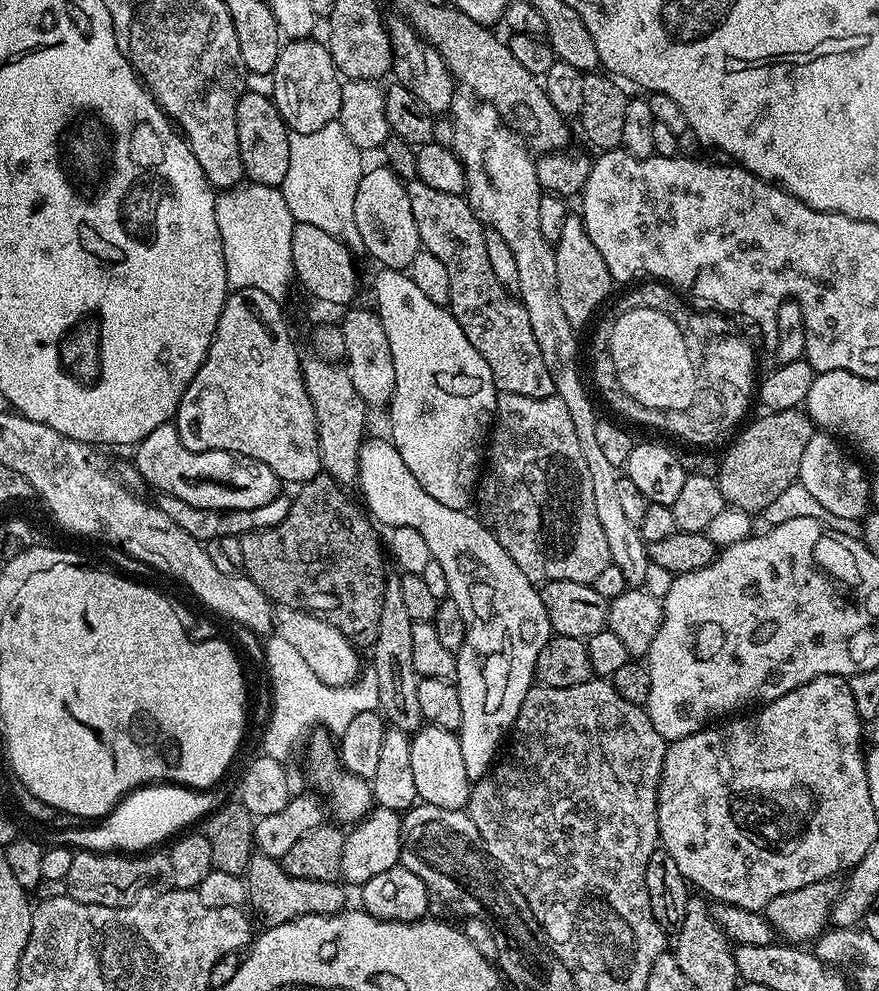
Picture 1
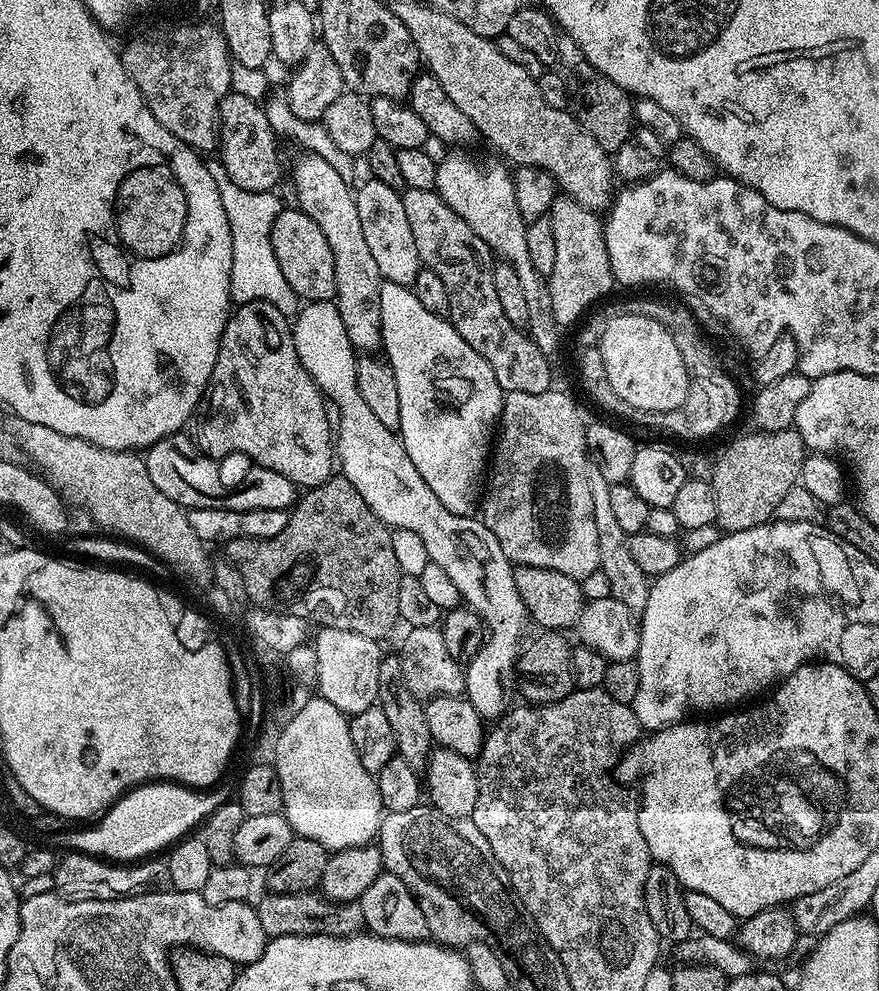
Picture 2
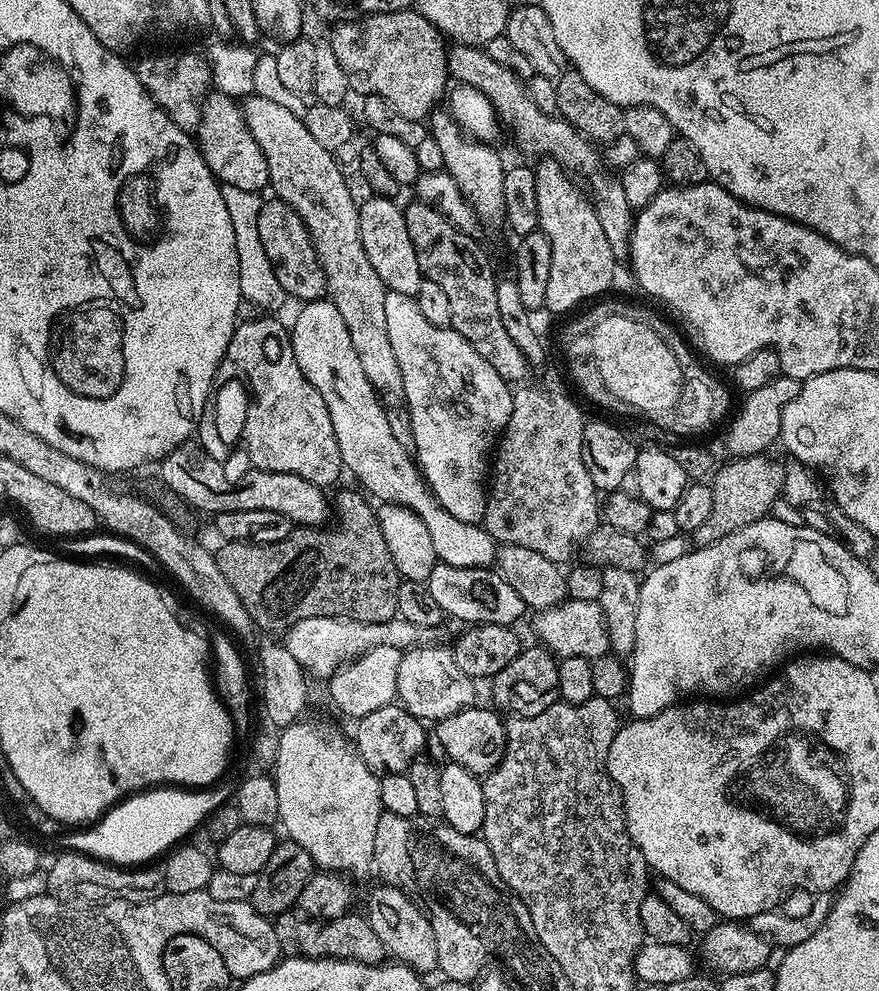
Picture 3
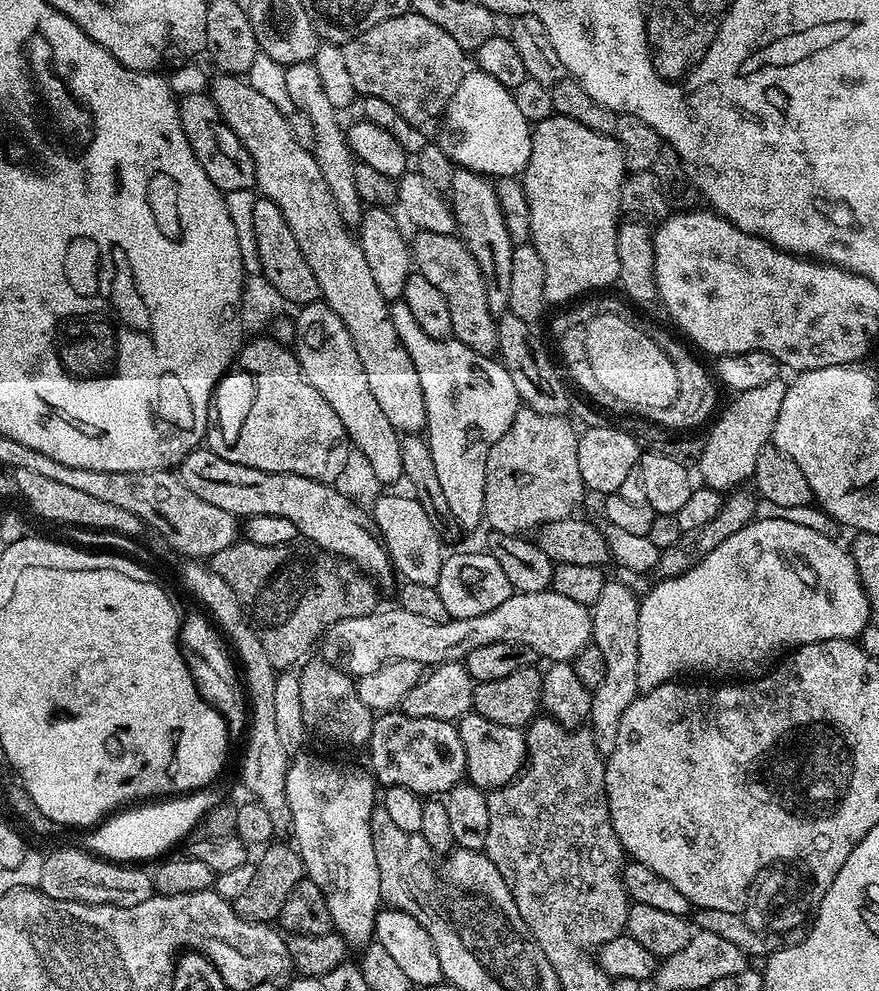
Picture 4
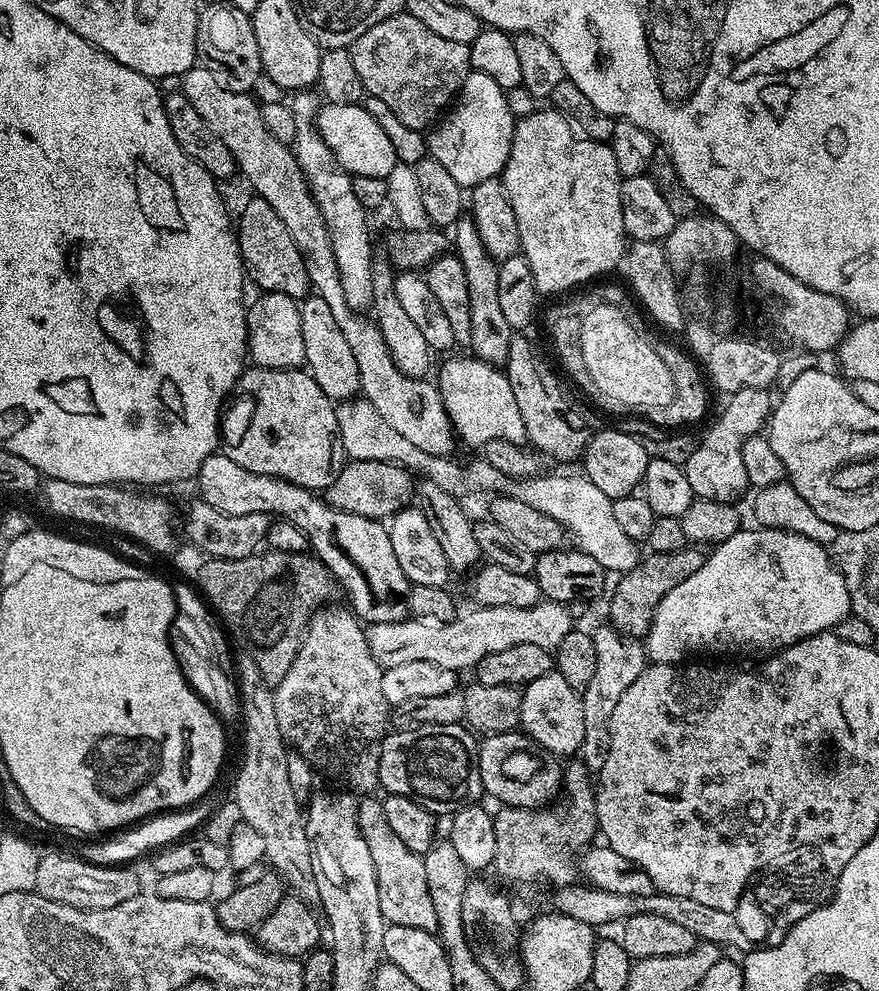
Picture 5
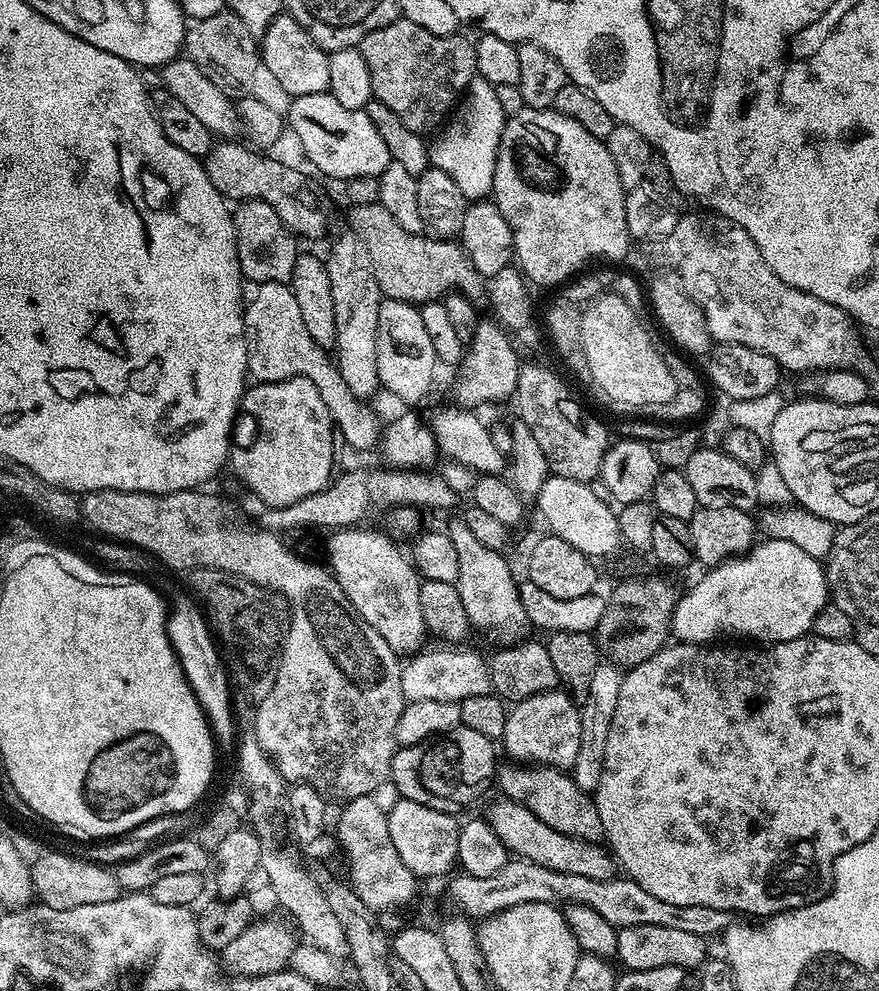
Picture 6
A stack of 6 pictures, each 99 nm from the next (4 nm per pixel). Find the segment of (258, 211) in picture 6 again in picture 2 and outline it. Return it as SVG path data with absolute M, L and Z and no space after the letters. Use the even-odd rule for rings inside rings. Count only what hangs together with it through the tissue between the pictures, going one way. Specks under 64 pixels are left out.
M298 206L291 207L281 207L270 230L270 242L273 243L279 269L301 301L335 301L334 254L330 251L330 242L326 242L326 234L322 234L322 229L318 227L318 222L314 222L314 218L310 218Z

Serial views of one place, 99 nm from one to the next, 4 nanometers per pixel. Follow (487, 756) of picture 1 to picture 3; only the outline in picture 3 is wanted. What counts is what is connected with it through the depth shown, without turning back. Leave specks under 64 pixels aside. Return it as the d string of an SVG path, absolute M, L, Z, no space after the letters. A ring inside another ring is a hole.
M332 304L332 368L328 368L328 360L324 360L324 392L322 402L326 402L326 410L330 410L330 422L334 422L334 438L338 442L340 457L347 471L356 475L356 480L361 489L369 497L377 496L377 501L385 504L397 504L403 508L409 508L430 530L430 542L434 542L437 561L450 566L462 566L463 568L486 568L496 559L498 547L492 535L480 524L461 522L454 518L434 498L429 490L424 477L409 449L403 448L394 438L388 421L388 411L382 403L376 387L366 378L366 370L362 370L362 361L358 359L358 353L354 350L354 342L350 342L350 334L346 330L346 322L342 322L342 314L338 314L338 306Z

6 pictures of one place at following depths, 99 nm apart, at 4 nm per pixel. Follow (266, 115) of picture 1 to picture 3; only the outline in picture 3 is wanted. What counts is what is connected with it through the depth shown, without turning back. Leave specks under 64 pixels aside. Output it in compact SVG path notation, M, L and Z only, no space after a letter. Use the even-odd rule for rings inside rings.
M215 90L209 91L200 107L200 121L194 139L206 166L210 166L221 185L238 186L241 190L259 194L264 192L263 188L269 187L266 154L262 154L262 146L254 142L254 134L250 134L246 126L244 109L236 98Z

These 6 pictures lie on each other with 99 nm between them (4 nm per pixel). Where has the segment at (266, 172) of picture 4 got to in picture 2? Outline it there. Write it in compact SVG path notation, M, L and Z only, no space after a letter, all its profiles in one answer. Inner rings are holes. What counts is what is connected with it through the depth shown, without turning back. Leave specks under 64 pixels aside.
M304 154L302 156L304 157L292 168L292 184L296 187L295 203L306 215L314 218L314 222L318 222L318 227L322 229L322 234L326 234L326 242L330 242L330 251L334 254L334 278L336 279L336 298L334 303L338 314L342 314L342 326L346 326L346 334L350 338L352 347L364 354L375 353L381 347L380 331L382 330L382 310L380 309L380 285L382 281L380 279L378 265L374 263L374 258L370 255L370 250L366 246L366 238L362 235L362 222L358 222L358 206L356 205L353 185L348 185L349 181L346 177L334 170L334 167L330 166L329 162L326 162L326 158L313 154Z

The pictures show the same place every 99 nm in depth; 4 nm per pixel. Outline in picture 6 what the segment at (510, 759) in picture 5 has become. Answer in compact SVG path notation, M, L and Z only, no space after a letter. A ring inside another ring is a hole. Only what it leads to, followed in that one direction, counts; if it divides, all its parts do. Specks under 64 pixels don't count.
M523 762L501 763L496 769L495 787L500 787L499 795L506 800L513 800L530 810L534 818L542 818L546 826L554 826L562 834L582 838L591 844L604 840L602 818L598 818L598 806L589 793L581 790L567 771L559 768L547 768L544 764L531 766Z

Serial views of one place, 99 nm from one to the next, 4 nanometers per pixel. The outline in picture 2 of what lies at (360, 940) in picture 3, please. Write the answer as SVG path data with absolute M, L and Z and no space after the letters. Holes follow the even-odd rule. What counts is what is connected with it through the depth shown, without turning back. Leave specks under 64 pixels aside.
M311 892L295 894L267 894L254 907L258 922L262 922L265 937L278 936L354 936L364 928L362 906L355 904L335 904L325 900L323 895Z

